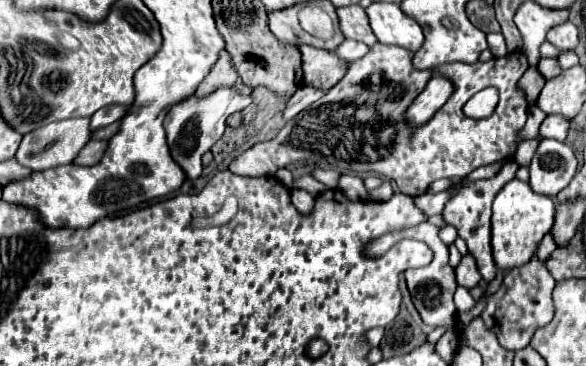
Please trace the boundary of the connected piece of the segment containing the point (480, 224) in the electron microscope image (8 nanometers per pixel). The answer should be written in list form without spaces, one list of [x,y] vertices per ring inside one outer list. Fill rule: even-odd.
[[[508,161],[502,165],[502,169],[490,177],[490,179],[482,179],[482,181],[474,181],[474,183],[468,183],[460,189],[456,189],[456,193],[452,195],[452,199],[446,203],[444,207],[444,221],[448,225],[454,225],[458,235],[466,241],[468,245],[468,251],[472,253],[472,257],[476,259],[478,263],[478,271],[480,275],[486,279],[486,281],[492,281],[494,275],[496,275],[496,267],[494,267],[494,259],[492,259],[492,247],[490,247],[490,207],[492,207],[492,201],[496,197],[496,193],[510,181],[514,179],[514,173],[518,169],[518,163],[516,161]]]

